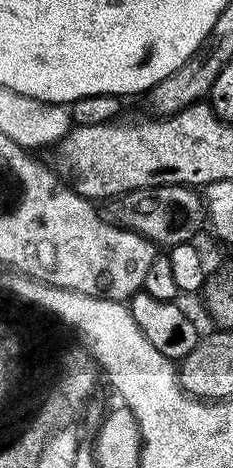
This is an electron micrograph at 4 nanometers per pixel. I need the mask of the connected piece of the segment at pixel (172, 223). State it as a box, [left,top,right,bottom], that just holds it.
[103,183,207,249]

